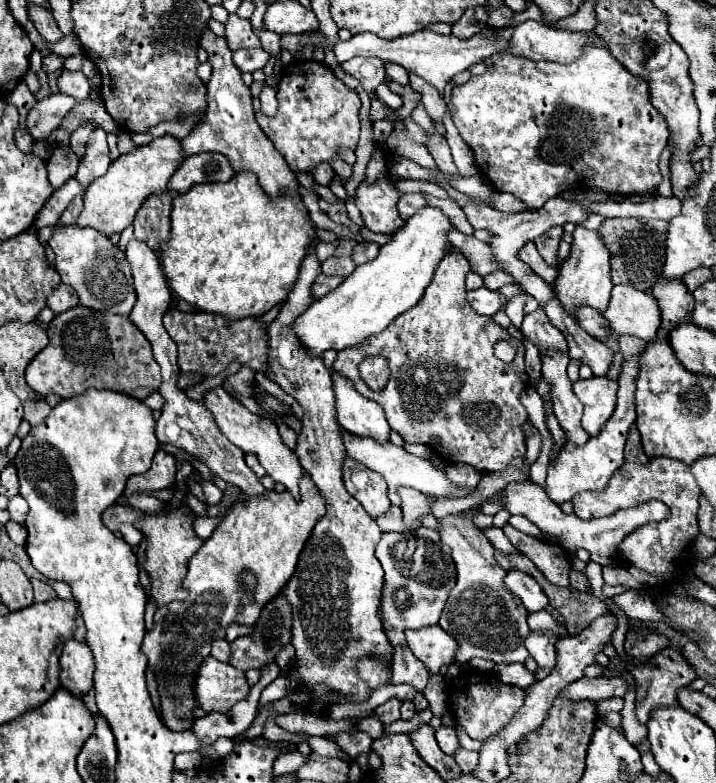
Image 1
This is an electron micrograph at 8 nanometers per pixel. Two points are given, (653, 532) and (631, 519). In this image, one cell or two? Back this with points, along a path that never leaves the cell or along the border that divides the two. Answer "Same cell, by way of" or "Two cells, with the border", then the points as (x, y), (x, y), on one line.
Two cells, with the border (668, 509), (670, 512), (668, 518), (641, 525), (635, 531), (630, 532), (630, 535), (627, 535), (619, 544)

